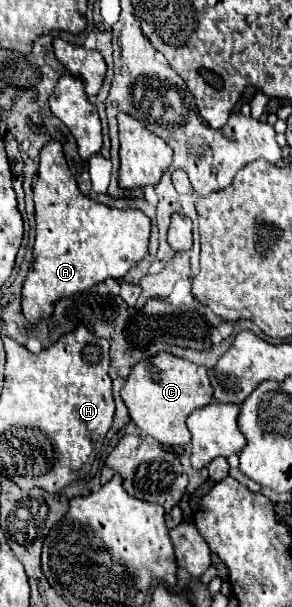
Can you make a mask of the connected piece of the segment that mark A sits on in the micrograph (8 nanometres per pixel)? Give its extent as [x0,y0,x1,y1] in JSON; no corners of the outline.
[22,142,148,324]

